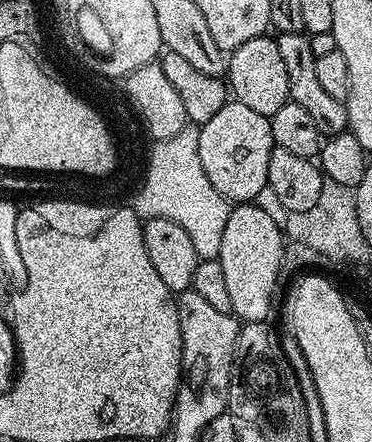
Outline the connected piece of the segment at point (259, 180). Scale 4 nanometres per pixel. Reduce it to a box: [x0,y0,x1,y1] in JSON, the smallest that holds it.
[200,101,276,205]

